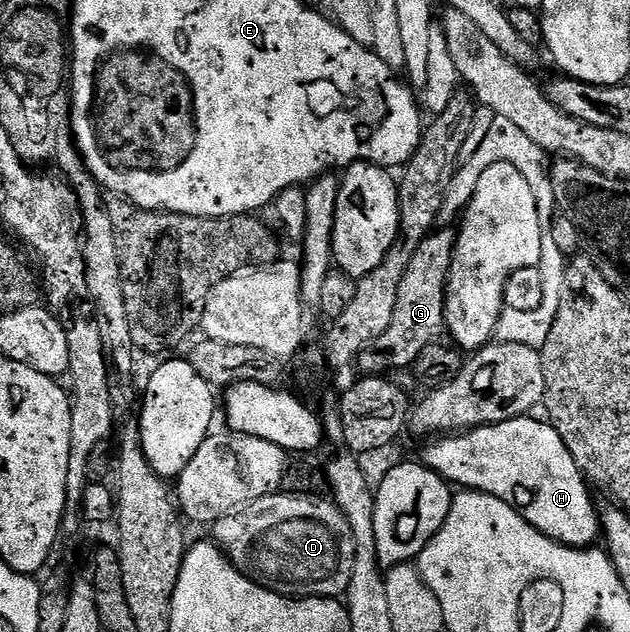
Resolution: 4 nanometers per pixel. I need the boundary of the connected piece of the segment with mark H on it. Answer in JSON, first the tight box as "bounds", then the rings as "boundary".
{"bounds":[420,416,600,548],"boundary":[[[523,416],[495,422],[492,426],[477,426],[474,430],[459,432],[453,436],[438,436],[426,446],[420,455],[421,461],[429,470],[434,470],[447,482],[470,492],[491,494],[504,504],[514,507],[519,516],[532,528],[536,528],[553,542],[561,546],[590,548],[595,545],[594,537],[600,534],[600,514],[594,511],[594,502],[590,499],[591,487],[582,477],[580,468],[568,452],[560,432],[549,421]]]}

